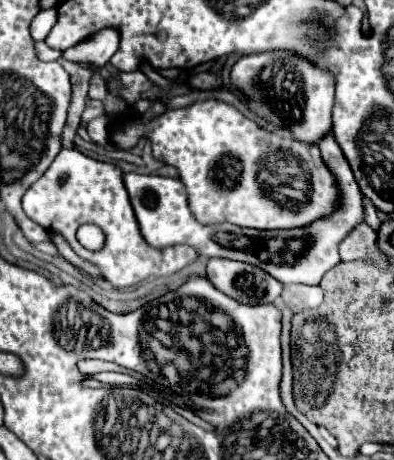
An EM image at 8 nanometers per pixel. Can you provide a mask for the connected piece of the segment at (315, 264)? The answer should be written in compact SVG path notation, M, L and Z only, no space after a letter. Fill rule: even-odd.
M332 133L320 141L322 161L330 169L336 179L338 187L338 205L326 217L312 221L300 229L274 229L274 231L260 231L260 229L246 229L236 227L230 223L220 225L200 225L190 209L188 209L188 195L180 179L172 177L158 177L158 175L138 175L126 173L124 185L130 195L132 209L136 213L136 221L144 241L154 249L164 249L170 245L192 245L198 255L202 257L226 257L256 265L276 277L280 283L306 283L306 285L320 285L324 273L340 263L340 243L352 233L352 229L364 223L364 197L360 193L358 183L350 171L342 149L334 141Z

